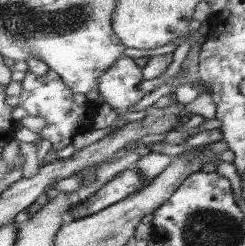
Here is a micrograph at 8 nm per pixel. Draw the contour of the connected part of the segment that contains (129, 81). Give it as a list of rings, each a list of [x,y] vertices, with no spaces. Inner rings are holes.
[[[124,55],[104,72],[98,88],[105,104],[117,112],[123,112],[137,104],[147,93],[139,88],[141,82],[141,68],[131,57]]]

